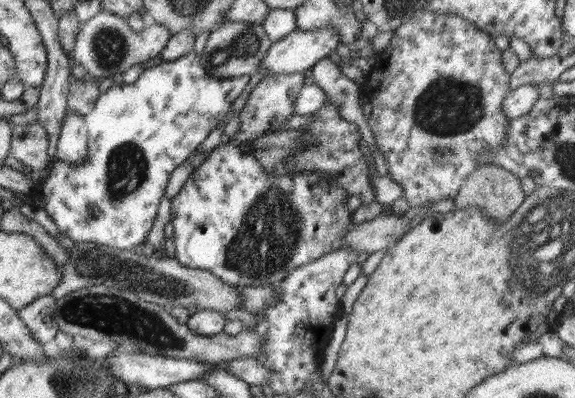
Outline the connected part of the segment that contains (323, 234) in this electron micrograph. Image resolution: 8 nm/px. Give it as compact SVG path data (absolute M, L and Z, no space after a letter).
M304 73L264 76L252 89L239 113L239 131L227 143L216 146L171 199L174 255L182 265L209 271L224 283L237 287L270 286L286 279L293 269L341 248L347 227L352 223L352 214L345 204L348 195L339 183L324 180L327 175L322 172L266 173L260 169L260 163L249 148L249 141L276 132L281 123L295 113L295 101L304 85L304 78Z

